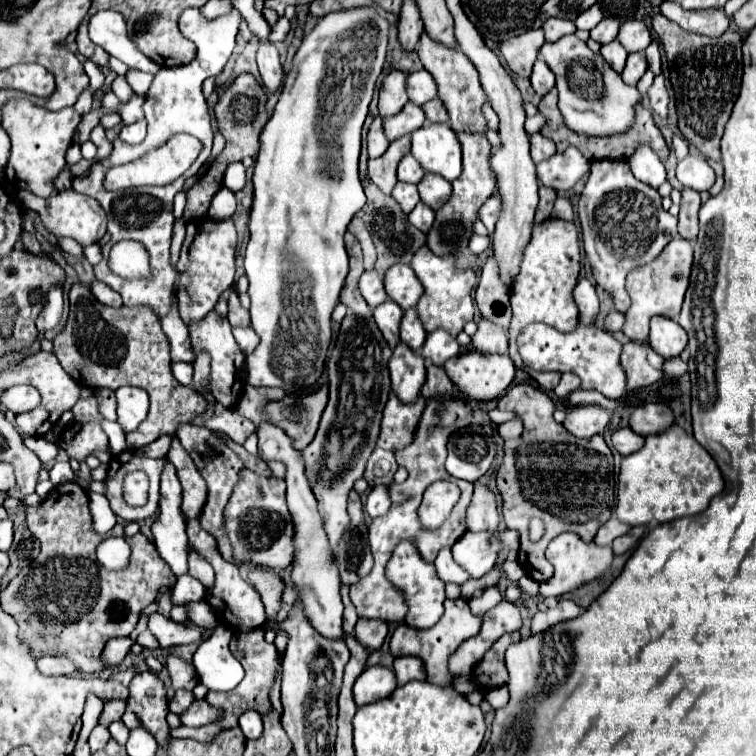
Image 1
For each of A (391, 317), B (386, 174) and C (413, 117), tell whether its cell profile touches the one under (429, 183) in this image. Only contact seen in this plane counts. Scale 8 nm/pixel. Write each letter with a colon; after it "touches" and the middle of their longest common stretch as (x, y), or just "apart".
A: apart
B: apart
C: apart

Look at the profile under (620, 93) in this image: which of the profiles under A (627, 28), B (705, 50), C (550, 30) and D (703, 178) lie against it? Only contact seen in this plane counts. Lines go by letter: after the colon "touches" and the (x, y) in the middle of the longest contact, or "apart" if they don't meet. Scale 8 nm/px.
A: apart
B: apart
C: touches (560, 37)
D: apart

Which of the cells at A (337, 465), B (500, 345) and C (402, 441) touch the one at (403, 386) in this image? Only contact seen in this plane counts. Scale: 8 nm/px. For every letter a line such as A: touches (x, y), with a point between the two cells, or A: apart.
A: touches (388, 370)
B: apart
C: touches (402, 399)

